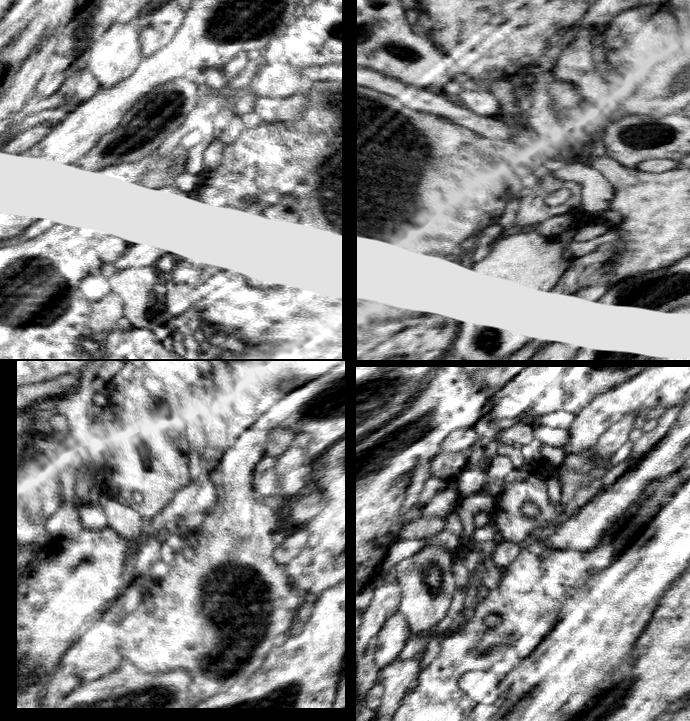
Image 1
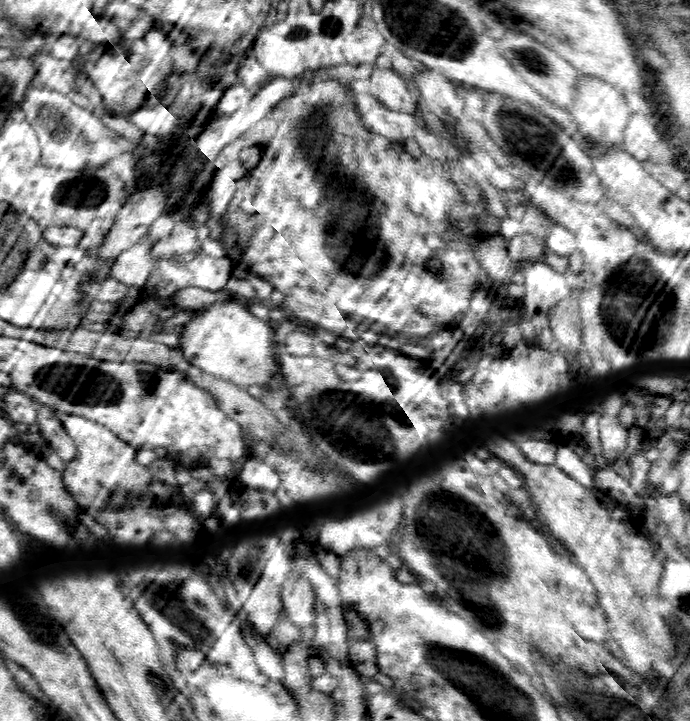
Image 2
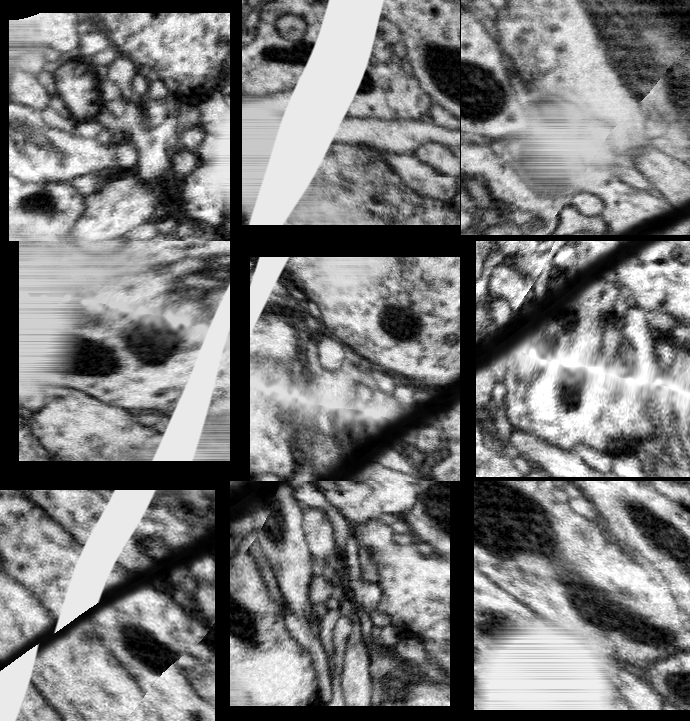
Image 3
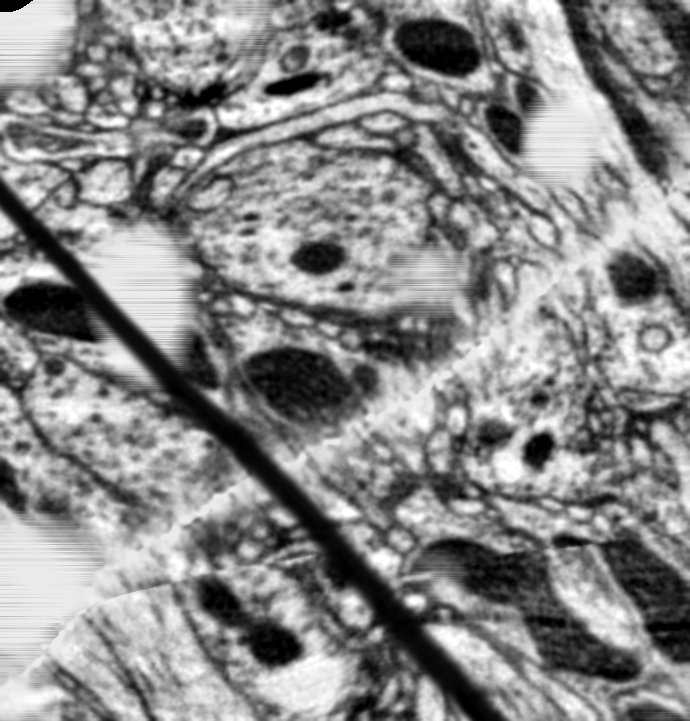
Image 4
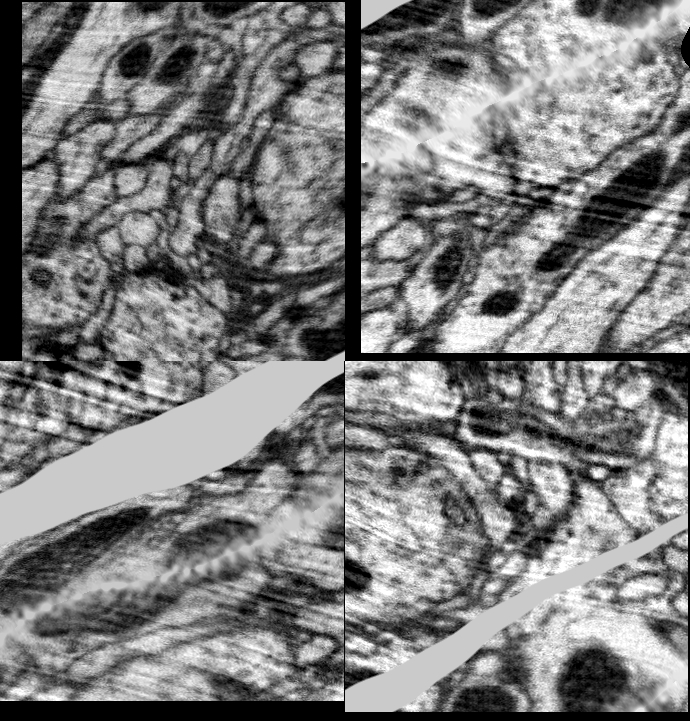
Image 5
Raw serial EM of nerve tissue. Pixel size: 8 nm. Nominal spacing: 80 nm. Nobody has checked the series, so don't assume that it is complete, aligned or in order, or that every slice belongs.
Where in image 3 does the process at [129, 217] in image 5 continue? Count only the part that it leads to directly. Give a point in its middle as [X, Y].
[595, 249]

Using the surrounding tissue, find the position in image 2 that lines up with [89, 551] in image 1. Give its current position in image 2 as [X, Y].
[577, 502]

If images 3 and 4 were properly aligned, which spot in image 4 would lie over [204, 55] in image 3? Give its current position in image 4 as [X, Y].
[204, 74]

